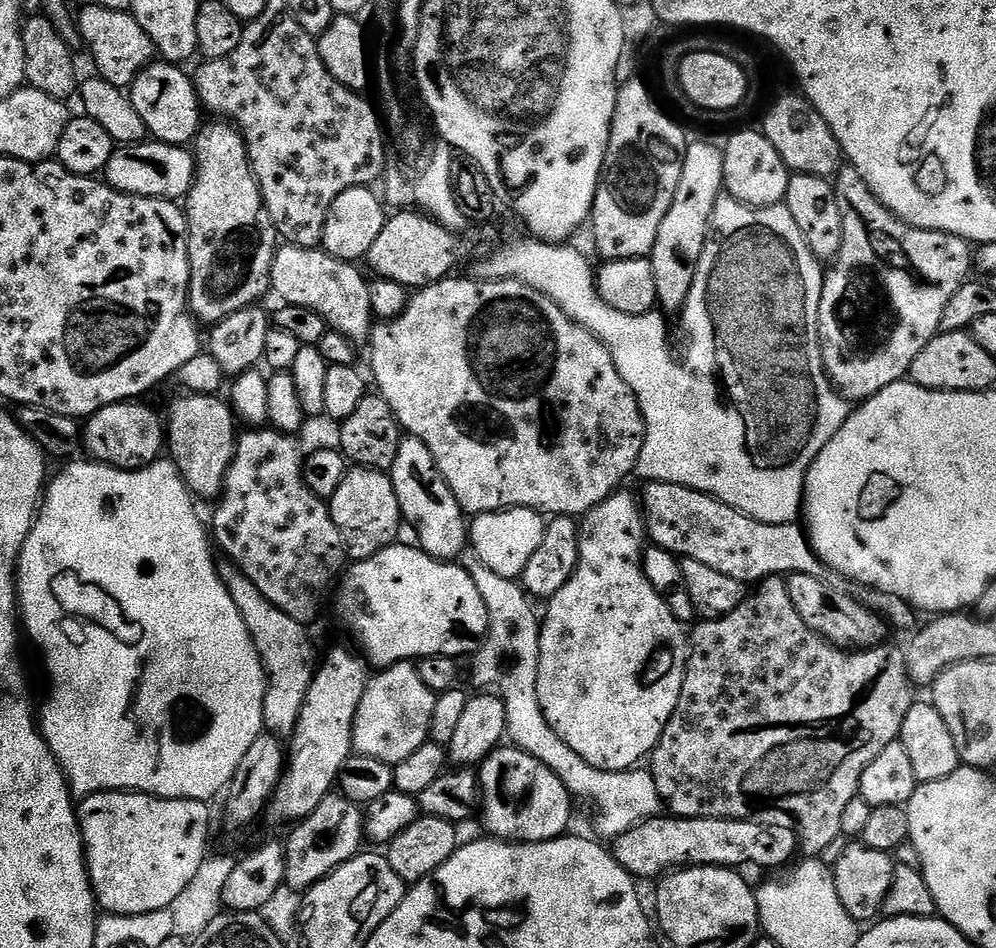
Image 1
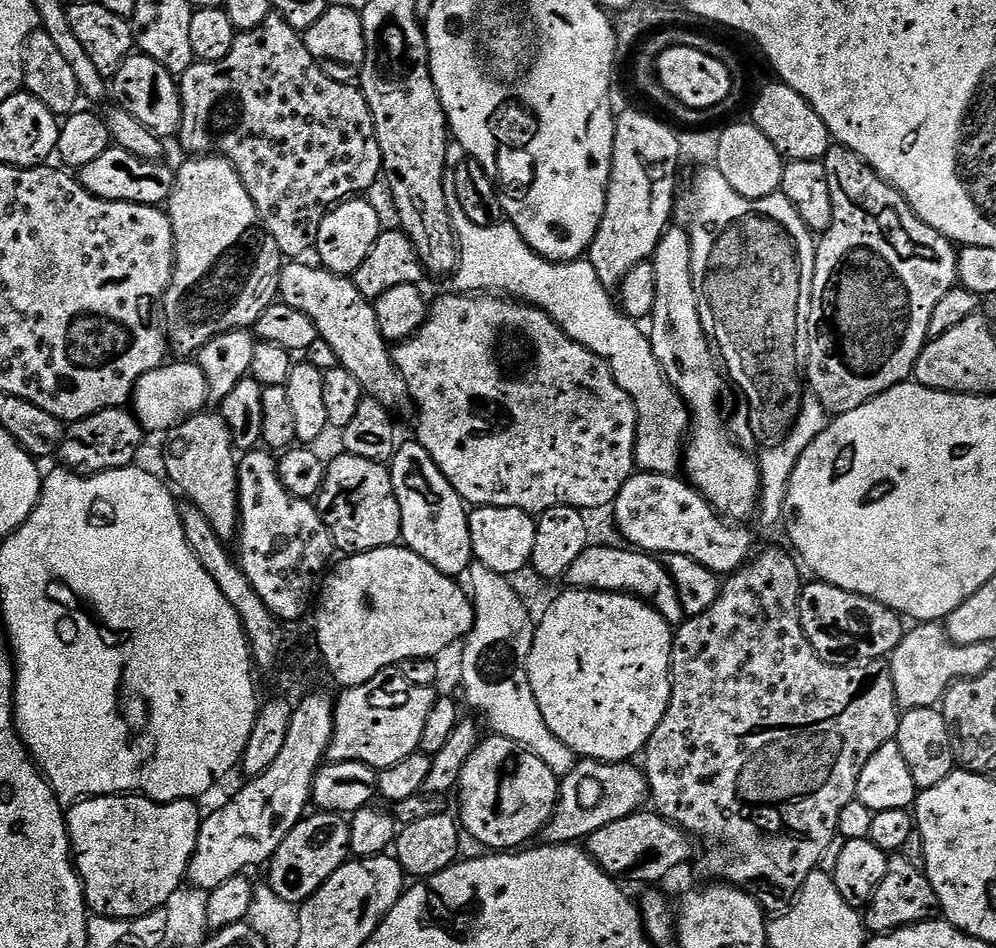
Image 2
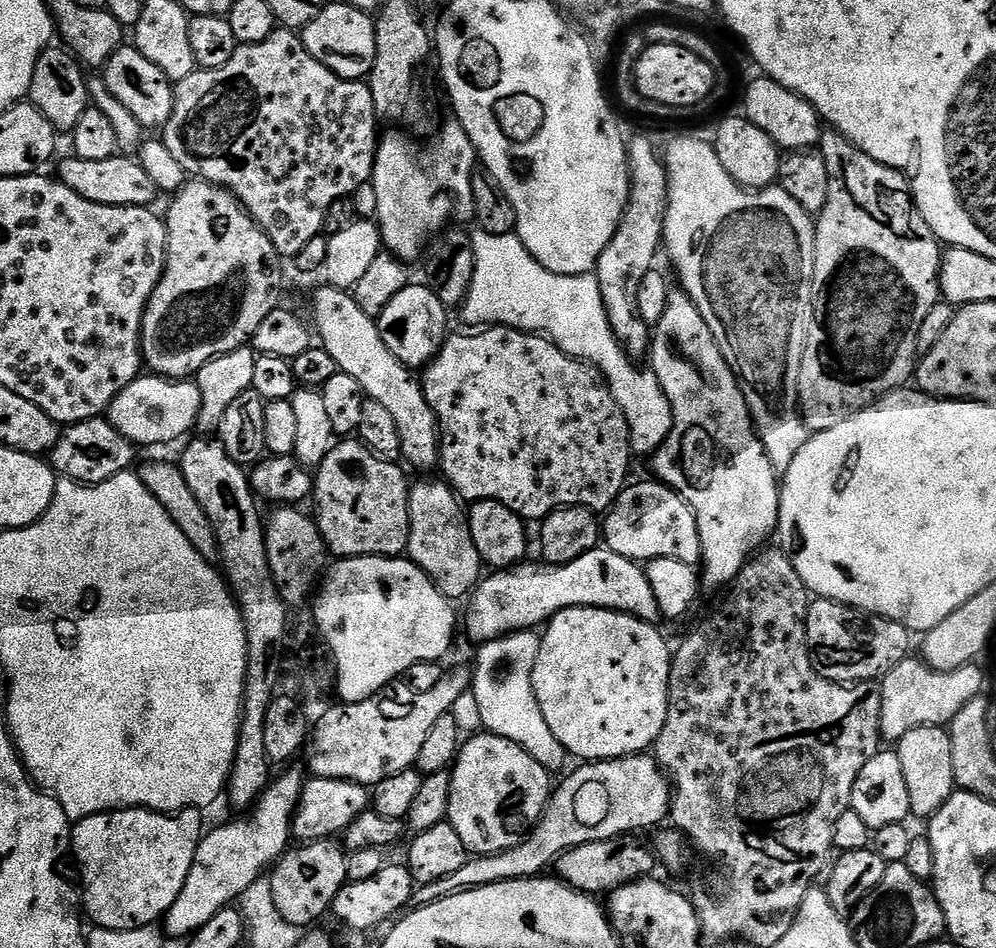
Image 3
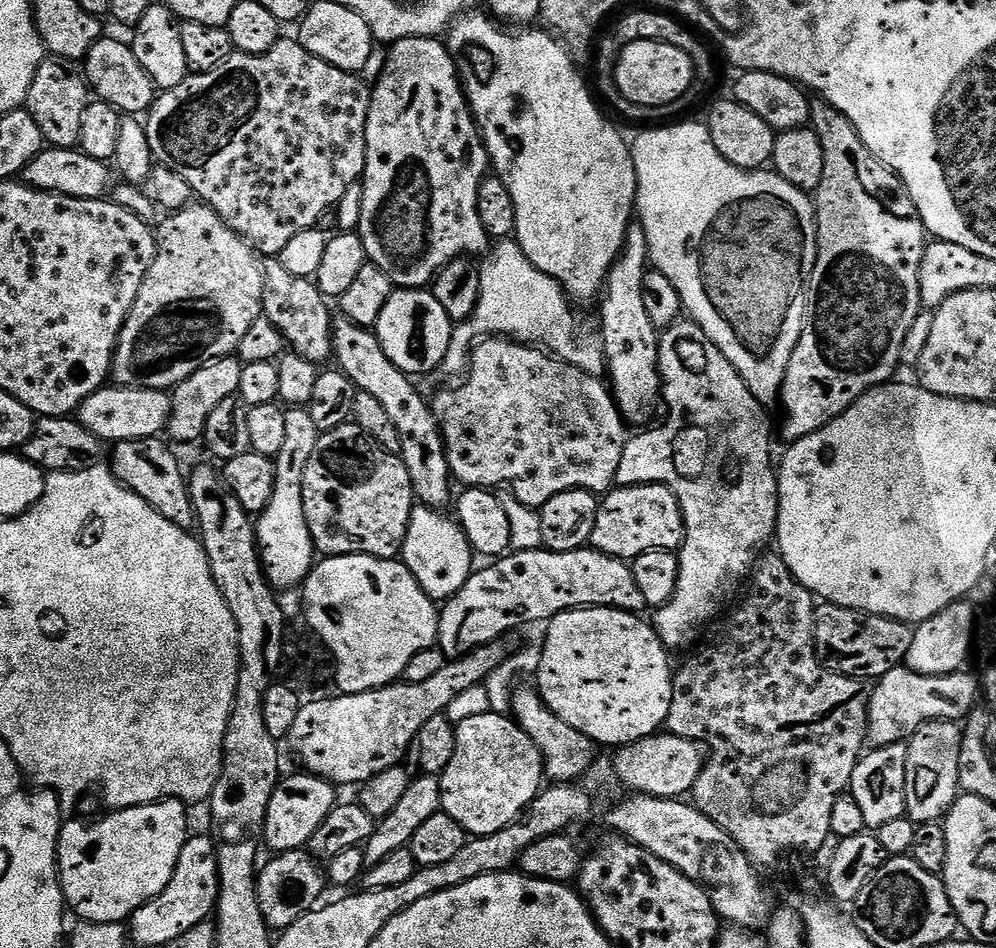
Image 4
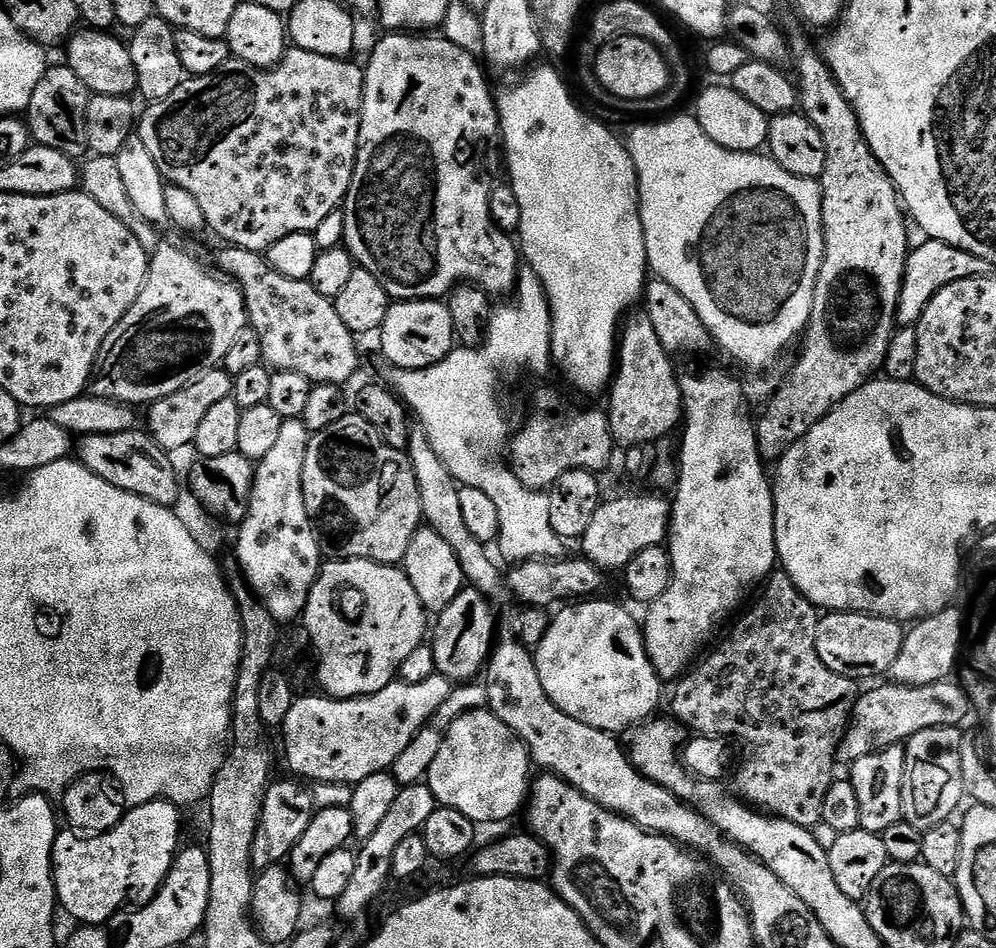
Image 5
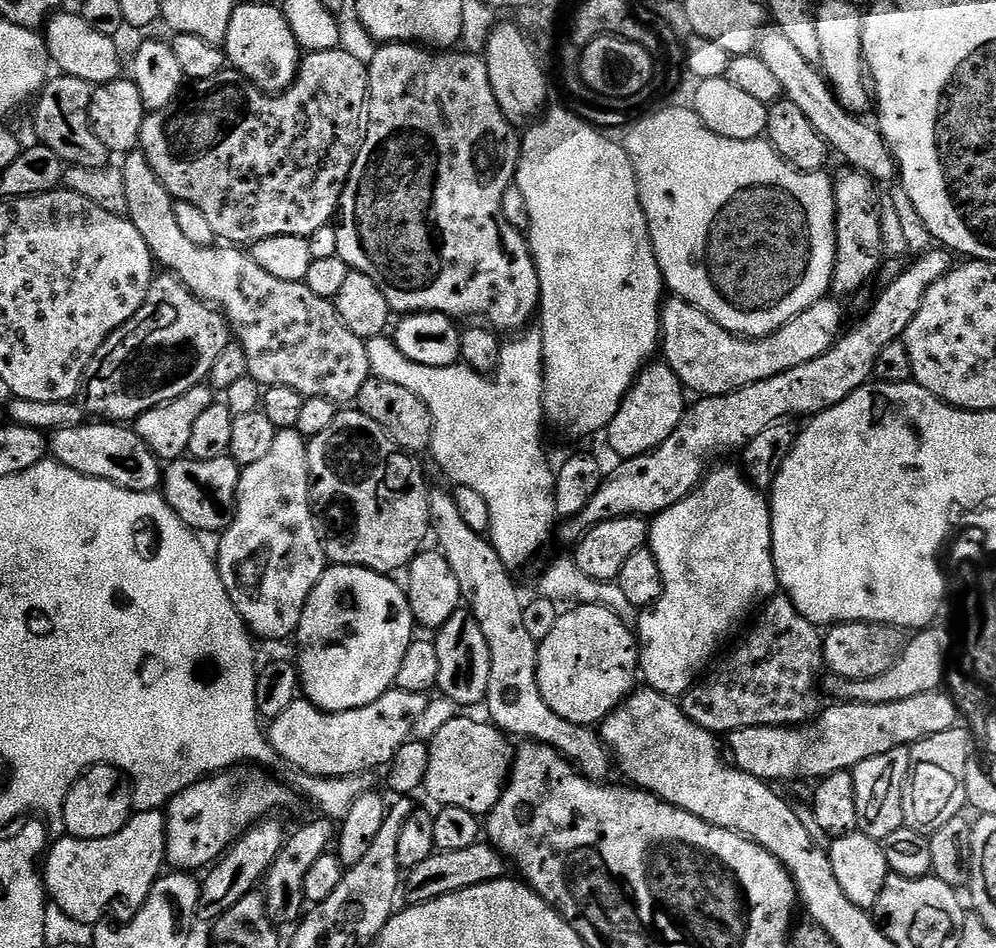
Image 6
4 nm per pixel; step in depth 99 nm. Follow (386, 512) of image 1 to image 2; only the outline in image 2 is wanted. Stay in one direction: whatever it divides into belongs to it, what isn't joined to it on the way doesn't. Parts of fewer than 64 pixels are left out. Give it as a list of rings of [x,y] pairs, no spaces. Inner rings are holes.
[[[339,455],[327,461],[328,473],[318,497],[320,517],[326,522],[337,549],[344,554],[355,554],[399,545],[402,540],[402,514],[398,510],[398,498],[394,494],[391,471],[379,460]]]

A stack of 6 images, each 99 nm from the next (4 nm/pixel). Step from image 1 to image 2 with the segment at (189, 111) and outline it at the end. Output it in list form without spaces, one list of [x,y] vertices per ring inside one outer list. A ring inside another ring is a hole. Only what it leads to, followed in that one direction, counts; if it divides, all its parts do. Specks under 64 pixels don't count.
[[[133,54],[124,59],[122,66],[110,77],[110,92],[115,103],[130,110],[142,126],[146,126],[155,136],[175,137],[182,122],[183,104],[180,101],[180,85],[166,66],[154,62],[154,58],[143,54]]]

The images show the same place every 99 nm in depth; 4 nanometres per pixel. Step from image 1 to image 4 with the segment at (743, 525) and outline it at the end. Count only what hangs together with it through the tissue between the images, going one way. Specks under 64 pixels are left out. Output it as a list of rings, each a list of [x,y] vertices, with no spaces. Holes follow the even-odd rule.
[[[665,484],[613,487],[600,500],[598,518],[594,522],[594,534],[590,544],[599,552],[629,562],[655,548],[676,552],[684,545],[684,519],[678,498]]]

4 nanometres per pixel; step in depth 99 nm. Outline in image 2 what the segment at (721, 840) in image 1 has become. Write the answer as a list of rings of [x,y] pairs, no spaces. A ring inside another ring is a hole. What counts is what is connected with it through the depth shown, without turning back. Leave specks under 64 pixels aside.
[[[641,810],[630,814],[626,818],[618,818],[618,822],[610,822],[610,826],[602,826],[602,830],[594,830],[586,838],[586,851],[593,862],[608,876],[617,881],[633,880],[636,884],[648,884],[644,886],[656,886],[659,880],[664,880],[675,868],[680,868],[692,856],[693,837],[672,824],[666,817],[655,810]]]

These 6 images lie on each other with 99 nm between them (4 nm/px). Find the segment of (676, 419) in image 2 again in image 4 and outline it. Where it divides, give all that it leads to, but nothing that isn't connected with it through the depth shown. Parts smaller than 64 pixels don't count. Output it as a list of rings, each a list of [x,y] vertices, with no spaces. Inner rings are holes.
[[[515,239],[499,241],[483,260],[479,265],[478,306],[468,320],[453,327],[450,350],[446,350],[442,365],[443,371],[463,373],[469,367],[474,342],[481,338],[507,338],[519,340],[521,344],[539,346],[551,355],[564,359],[566,363],[577,365],[583,372],[596,374],[605,367],[603,344],[580,336],[576,316],[572,313],[573,305],[560,281],[534,267]]]

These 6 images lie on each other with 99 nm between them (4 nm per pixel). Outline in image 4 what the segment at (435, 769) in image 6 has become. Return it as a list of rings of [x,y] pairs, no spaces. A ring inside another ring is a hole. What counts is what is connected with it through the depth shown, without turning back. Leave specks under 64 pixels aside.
[[[490,711],[484,714],[477,714],[472,718],[466,718],[465,721],[457,723],[456,729],[456,749],[450,758],[450,762],[445,766],[444,771],[440,773],[440,806],[443,812],[450,818],[454,818],[454,822],[458,822],[458,826],[462,826],[469,837],[489,836],[490,834],[498,834],[498,830],[509,828],[515,820],[519,820],[524,815],[529,804],[540,795],[542,785],[545,783],[544,775],[544,759],[540,757],[538,746],[534,746],[534,742],[529,738],[522,729],[518,727],[511,715],[501,714],[499,712]]]

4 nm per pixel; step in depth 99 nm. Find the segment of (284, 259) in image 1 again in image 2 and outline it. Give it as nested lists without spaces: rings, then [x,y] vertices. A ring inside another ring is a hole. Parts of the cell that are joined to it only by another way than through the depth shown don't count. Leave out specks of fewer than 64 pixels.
[[[288,262],[281,267],[279,299],[283,303],[294,306],[294,310],[302,310],[302,314],[306,314],[306,318],[310,318],[314,322],[320,339],[325,340],[334,350],[339,367],[350,370],[350,374],[354,374],[354,378],[358,378],[358,382],[371,399],[382,402],[393,413],[399,414],[404,407],[409,407],[408,387],[402,374],[396,369],[396,363],[392,361],[393,349],[390,347],[389,341],[385,340],[384,335],[380,332],[373,301],[367,300],[361,294],[355,279],[339,276],[315,263],[312,263],[313,265],[304,263],[308,262]]]

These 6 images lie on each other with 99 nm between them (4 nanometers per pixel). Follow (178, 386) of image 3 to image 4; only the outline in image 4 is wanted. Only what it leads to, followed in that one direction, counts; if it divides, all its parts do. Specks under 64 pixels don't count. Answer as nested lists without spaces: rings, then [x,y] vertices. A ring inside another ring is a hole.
[[[105,386],[82,401],[78,419],[100,441],[120,444],[123,440],[150,440],[159,437],[167,429],[171,409],[172,397],[167,391],[158,388]]]

